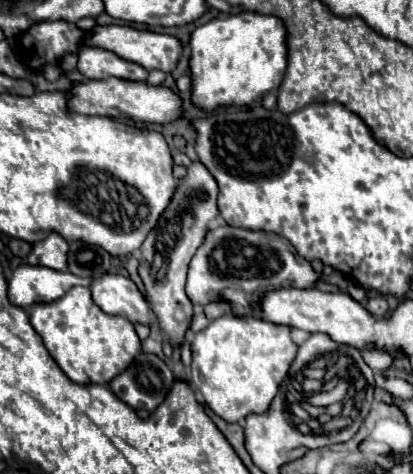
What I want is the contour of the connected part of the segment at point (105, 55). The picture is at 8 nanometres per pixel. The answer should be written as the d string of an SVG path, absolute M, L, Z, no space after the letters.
M85 45L79 49L79 63L77 69L87 77L87 79L107 79L107 77L127 77L131 81L145 81L147 79L147 69L121 59L119 55L101 49L101 47L91 47Z

